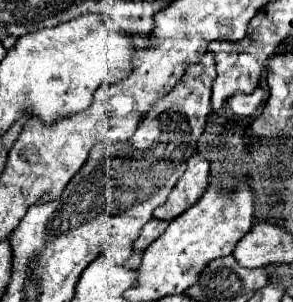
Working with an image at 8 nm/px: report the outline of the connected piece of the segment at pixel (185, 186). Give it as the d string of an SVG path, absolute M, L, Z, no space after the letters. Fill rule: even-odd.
M194 154L188 160L188 168L184 176L172 188L168 200L160 208L154 210L154 218L174 220L184 210L188 210L204 194L208 186L208 176L210 176L208 160L204 160L202 154Z

